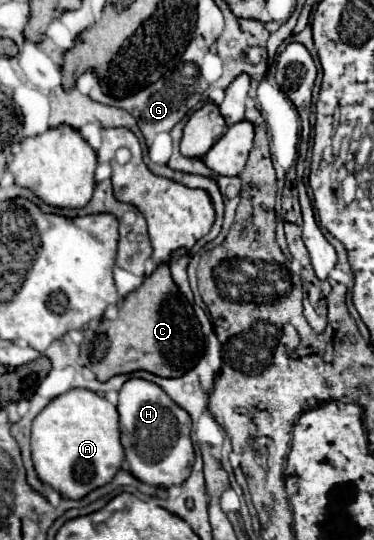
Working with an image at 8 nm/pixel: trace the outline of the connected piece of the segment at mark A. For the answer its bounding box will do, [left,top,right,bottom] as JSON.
[30,389,124,499]

